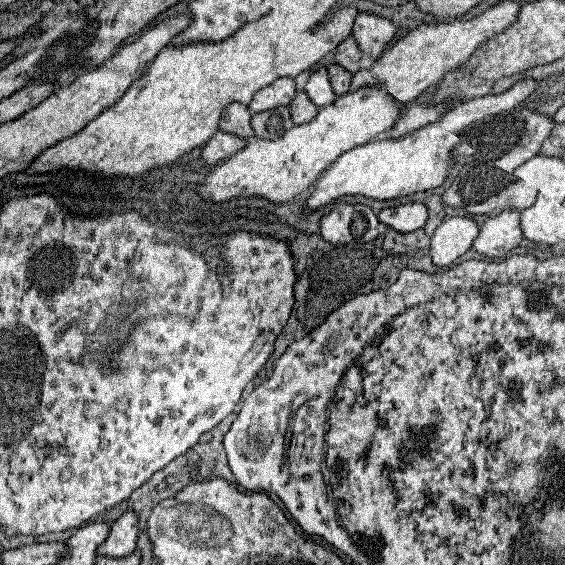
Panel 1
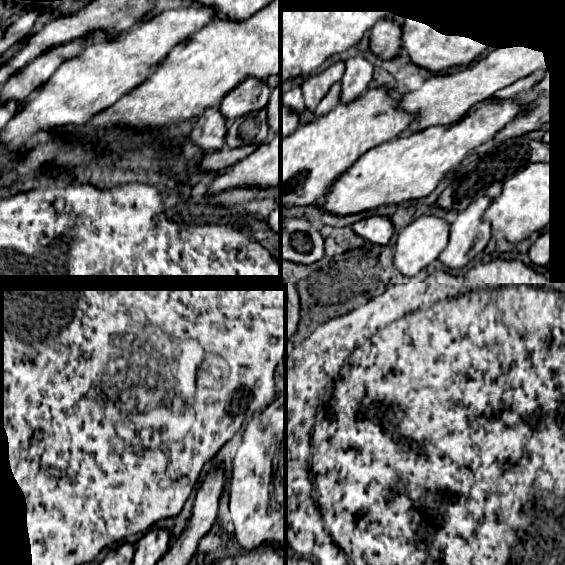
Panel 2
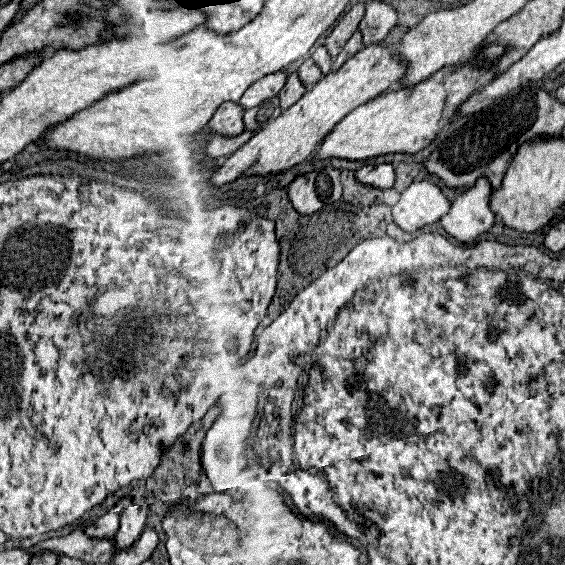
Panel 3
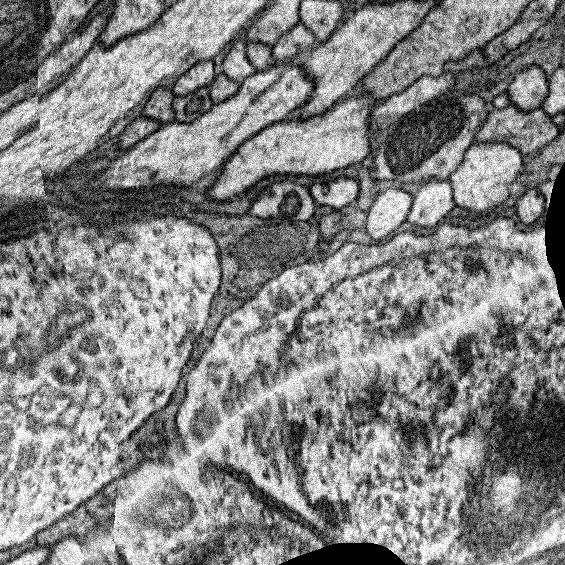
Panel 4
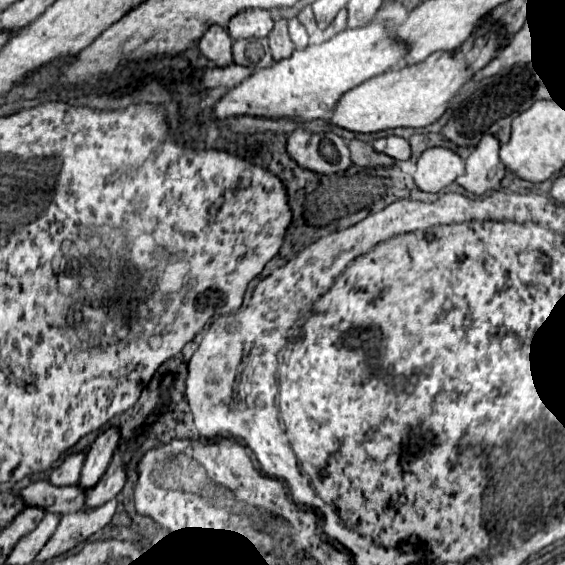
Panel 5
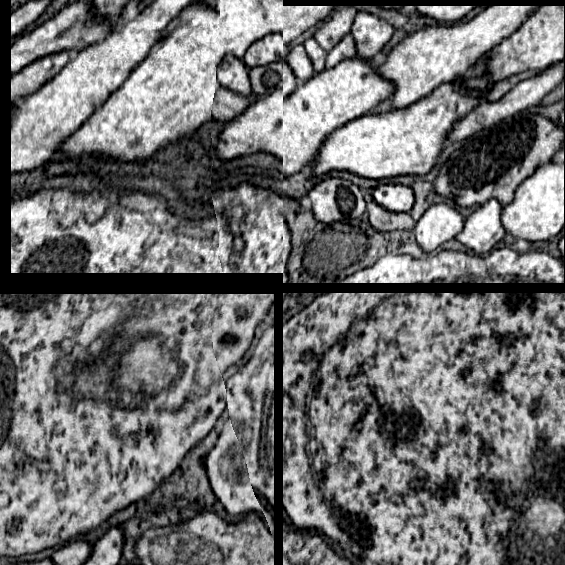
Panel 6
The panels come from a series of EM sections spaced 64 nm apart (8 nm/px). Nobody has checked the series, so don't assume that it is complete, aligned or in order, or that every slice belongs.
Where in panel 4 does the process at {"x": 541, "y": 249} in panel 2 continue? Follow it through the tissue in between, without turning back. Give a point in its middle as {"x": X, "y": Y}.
{"x": 530, "y": 207}

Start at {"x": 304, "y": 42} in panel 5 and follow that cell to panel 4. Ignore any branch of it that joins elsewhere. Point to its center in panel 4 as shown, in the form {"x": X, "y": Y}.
{"x": 236, "y": 65}

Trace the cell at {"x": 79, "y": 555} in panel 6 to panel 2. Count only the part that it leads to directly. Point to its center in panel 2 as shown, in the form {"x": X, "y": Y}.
{"x": 118, "y": 564}

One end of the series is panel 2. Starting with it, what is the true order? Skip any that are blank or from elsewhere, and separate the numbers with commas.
2, 5, 3, 6, 1, 4

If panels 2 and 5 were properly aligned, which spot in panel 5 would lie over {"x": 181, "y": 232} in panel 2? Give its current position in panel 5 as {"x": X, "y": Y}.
{"x": 193, "y": 146}

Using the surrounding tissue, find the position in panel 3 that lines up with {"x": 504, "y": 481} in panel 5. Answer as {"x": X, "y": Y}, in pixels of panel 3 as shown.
{"x": 543, "y": 521}

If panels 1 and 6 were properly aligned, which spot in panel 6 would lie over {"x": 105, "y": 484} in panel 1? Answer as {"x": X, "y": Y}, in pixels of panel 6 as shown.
{"x": 82, "y": 507}

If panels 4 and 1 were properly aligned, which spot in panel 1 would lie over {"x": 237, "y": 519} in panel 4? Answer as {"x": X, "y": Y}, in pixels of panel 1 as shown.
{"x": 267, "y": 541}

